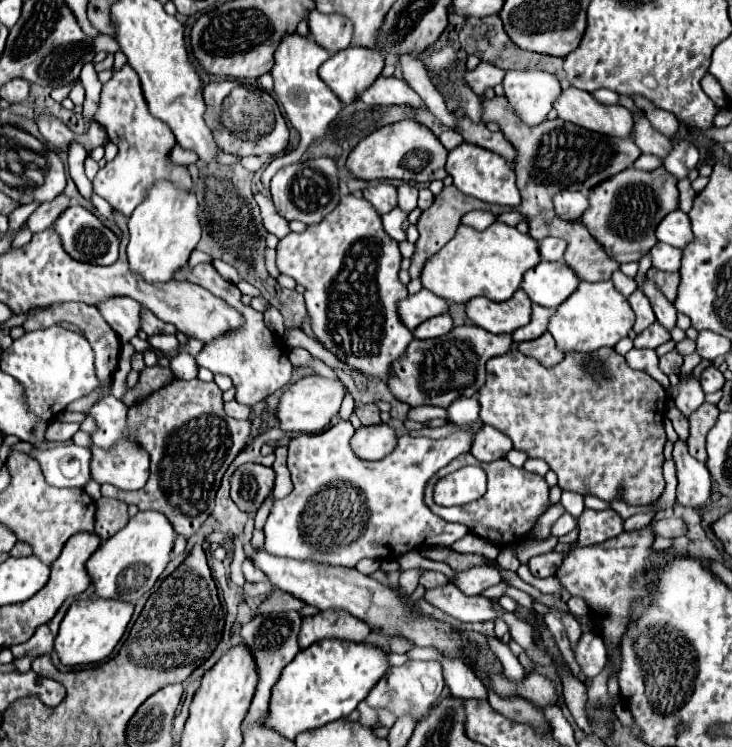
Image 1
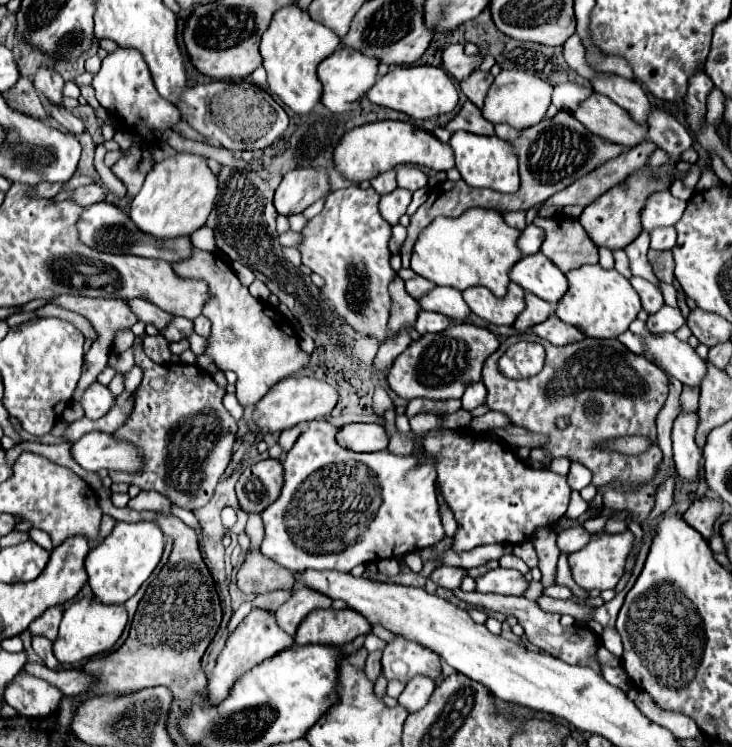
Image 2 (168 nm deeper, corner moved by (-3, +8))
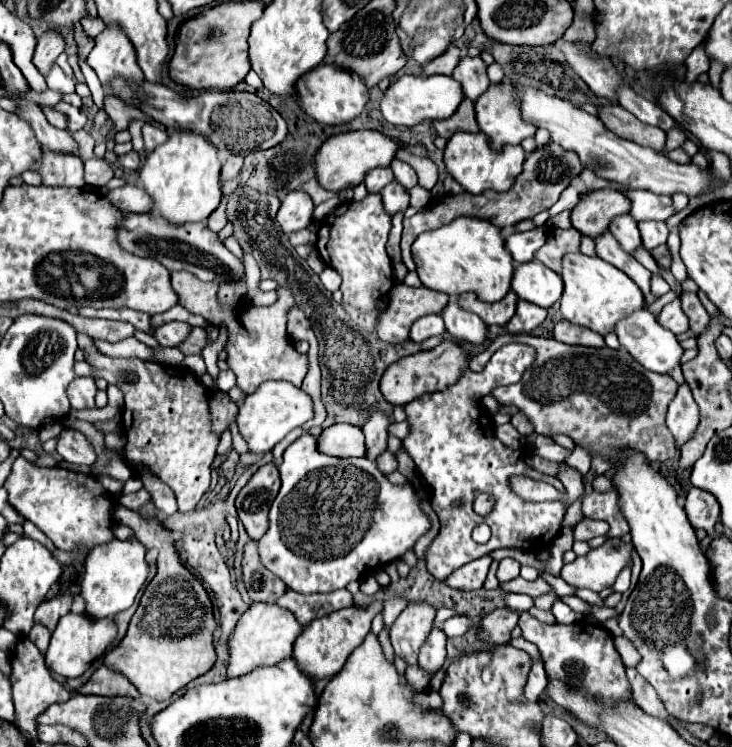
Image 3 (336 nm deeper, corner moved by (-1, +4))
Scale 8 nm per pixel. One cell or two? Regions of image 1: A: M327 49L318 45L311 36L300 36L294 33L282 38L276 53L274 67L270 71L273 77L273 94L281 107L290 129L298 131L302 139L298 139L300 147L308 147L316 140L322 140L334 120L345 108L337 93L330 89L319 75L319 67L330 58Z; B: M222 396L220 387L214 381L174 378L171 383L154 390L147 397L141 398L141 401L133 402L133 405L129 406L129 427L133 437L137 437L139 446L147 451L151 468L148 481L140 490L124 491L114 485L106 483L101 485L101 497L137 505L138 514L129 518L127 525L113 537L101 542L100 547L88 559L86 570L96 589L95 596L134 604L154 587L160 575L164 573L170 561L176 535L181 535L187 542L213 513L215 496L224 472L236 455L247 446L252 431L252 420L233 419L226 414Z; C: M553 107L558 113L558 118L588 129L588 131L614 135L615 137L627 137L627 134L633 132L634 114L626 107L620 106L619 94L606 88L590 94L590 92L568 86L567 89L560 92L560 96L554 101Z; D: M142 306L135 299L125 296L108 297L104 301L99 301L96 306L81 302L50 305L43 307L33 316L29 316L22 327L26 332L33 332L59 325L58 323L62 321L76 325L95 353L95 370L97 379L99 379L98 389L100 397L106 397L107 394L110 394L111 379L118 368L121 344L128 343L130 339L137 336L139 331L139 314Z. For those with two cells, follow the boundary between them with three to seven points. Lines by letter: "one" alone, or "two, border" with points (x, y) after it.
A: one
B: two, border (138, 510), (152, 509), (161, 512), (177, 534)
C: two, border (590, 94), (593, 94), (605, 104), (619, 105)
D: two, border (95, 306), (102, 319), (117, 335), (121, 343)

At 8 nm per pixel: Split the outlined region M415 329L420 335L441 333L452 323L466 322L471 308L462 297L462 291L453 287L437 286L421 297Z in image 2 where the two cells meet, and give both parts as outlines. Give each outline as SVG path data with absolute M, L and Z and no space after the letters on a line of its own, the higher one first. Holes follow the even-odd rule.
M437 286L429 294L421 297L420 310L442 313L452 323L466 322L471 308L462 297L462 291L453 287Z
M419 310L414 326L417 333L423 336L426 335L426 333L441 333L441 331L450 326L450 324L452 324L452 322L442 313Z

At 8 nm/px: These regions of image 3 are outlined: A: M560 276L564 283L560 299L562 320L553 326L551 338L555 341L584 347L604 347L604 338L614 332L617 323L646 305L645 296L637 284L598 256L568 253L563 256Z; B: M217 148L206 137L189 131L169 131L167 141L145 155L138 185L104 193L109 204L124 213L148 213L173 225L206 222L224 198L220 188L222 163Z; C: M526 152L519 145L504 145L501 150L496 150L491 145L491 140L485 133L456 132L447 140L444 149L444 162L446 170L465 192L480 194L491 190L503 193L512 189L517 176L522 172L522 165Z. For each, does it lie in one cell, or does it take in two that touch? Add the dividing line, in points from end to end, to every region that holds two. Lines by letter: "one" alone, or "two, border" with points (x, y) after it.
A: two, border (562, 320), (590, 328), (598, 332), (603, 338)
B: two, border (137, 185), (151, 200), (148, 212)
C: one

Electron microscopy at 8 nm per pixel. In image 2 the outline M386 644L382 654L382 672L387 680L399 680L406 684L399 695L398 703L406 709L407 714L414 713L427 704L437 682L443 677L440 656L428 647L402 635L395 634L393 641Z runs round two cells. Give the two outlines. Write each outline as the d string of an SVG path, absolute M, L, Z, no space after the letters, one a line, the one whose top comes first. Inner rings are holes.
M396 634L393 641L386 644L382 654L382 672L387 680L399 680L407 684L418 674L425 674L436 681L443 677L440 656L428 647Z
M425 674L416 675L412 681L407 682L405 689L399 695L399 706L403 706L407 714L423 708L429 701L437 682Z

